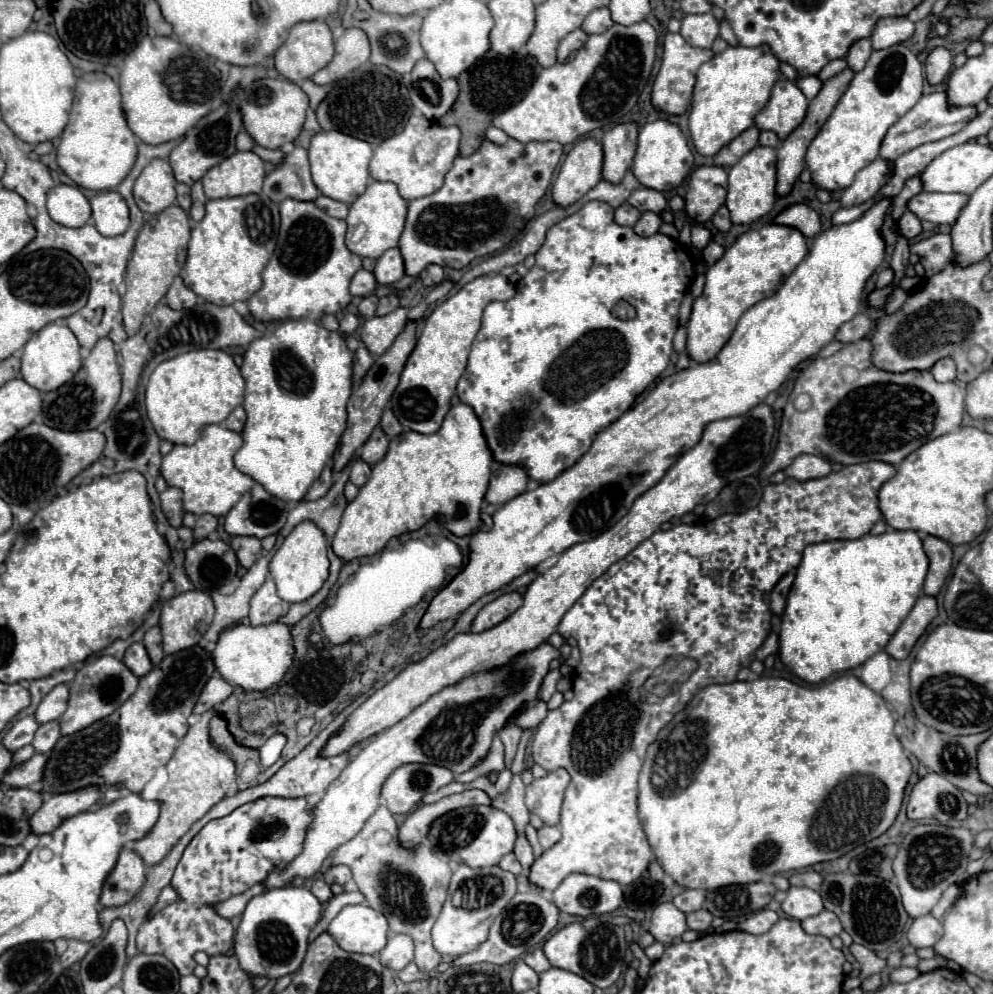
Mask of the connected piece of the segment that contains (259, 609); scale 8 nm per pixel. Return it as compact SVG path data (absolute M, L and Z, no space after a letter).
M269 577L263 587L255 593L251 599L251 611L249 611L249 621L251 625L267 625L275 623L279 617L287 615L289 603L283 601L277 591L275 591L275 581Z

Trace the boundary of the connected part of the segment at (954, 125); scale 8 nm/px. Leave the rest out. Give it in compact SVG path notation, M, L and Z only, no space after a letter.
M939 91L939 93L929 93L929 95L923 95L919 99L919 103L907 113L903 115L895 125L889 127L883 143L881 143L881 151L879 151L879 157L885 159L885 161L895 161L897 157L901 157L903 153L923 145L923 143L929 143L929 141L939 141L939 139L945 139L949 135L955 135L959 133L971 119L975 119L977 111L975 107L949 107L947 105L947 95L945 91Z

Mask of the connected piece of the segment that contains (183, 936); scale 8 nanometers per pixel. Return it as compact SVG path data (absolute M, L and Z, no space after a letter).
M261 797L257 801L245 803L241 807L237 807L233 813L221 817L221 819L213 819L209 821L193 839L191 843L185 847L175 875L171 879L171 887L177 891L177 901L163 907L153 919L143 921L143 925L139 927L137 933L137 949L141 953L147 955L163 955L167 957L181 975L189 975L195 967L193 961L193 953L195 951L205 951L207 955L215 955L215 953L229 953L233 947L233 925L229 919L221 917L215 911L215 905L245 893L247 889L251 889L255 883L263 881L269 873L273 873L275 869L285 869L301 851L303 851L303 843L305 843L305 835L309 825L313 823L313 809L307 805L307 799L303 797L295 797L295 799L287 799L287 797Z

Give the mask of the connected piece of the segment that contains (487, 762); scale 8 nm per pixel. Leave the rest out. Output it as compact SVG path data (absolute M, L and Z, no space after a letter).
M495 733L493 749L489 751L489 755L477 767L473 767L469 773L455 775L455 781L457 783L471 783L473 779L477 779L481 775L487 775L489 771L503 771L503 769L505 769L505 749L503 749L503 743L501 743L499 735Z

